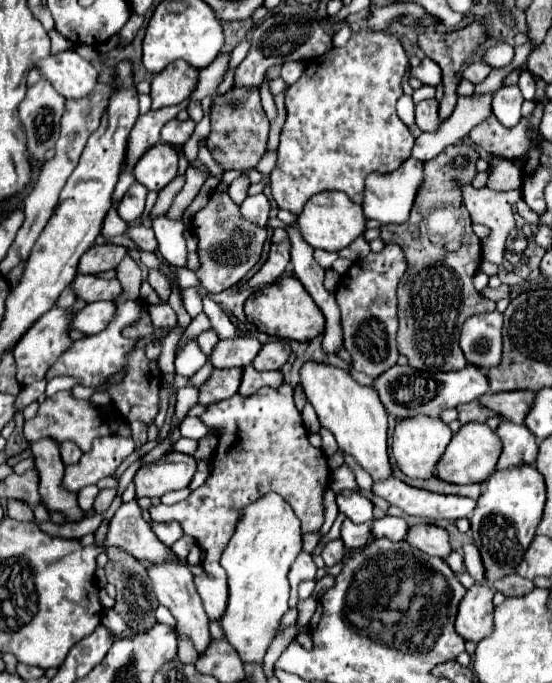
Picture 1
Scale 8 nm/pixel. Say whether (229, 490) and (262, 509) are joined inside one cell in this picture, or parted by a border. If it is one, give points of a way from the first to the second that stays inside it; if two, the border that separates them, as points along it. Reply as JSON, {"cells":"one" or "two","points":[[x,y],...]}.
{"cells":"two","points":[[223,550],[233,537],[243,510],[253,502],[261,499],[265,494],[271,492],[280,494],[291,505],[297,518],[301,521],[302,534]]}

